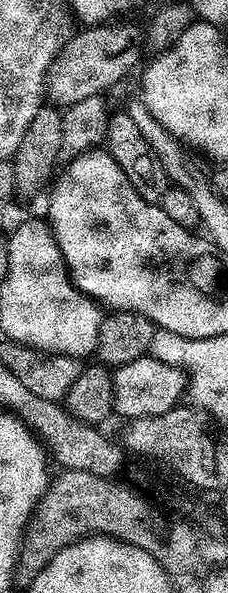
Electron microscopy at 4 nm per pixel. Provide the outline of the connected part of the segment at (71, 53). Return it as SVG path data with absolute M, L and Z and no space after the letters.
M84 26L79 29L66 42L66 46L60 48L58 55L52 59L48 67L48 76L44 80L46 100L49 105L60 110L74 106L75 103L86 101L94 95L107 93L107 88L112 88L136 63L140 60L140 48L142 52L142 32L136 28L124 26L122 28L108 28L112 26Z

